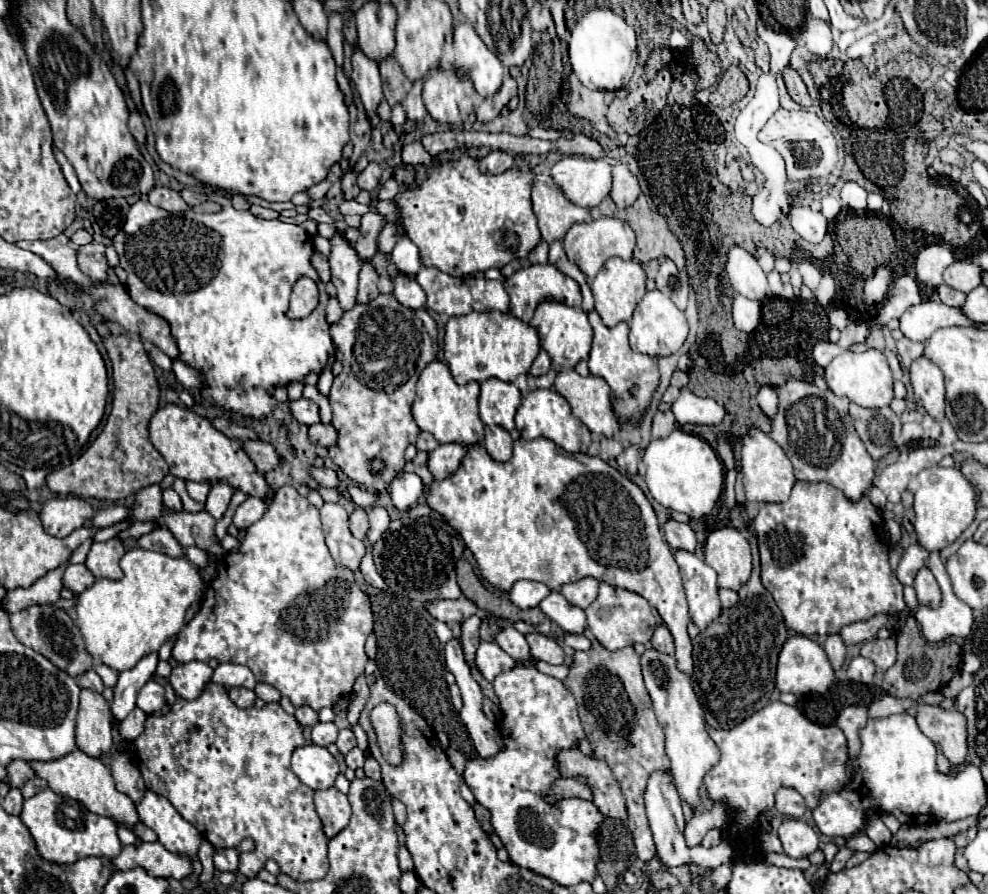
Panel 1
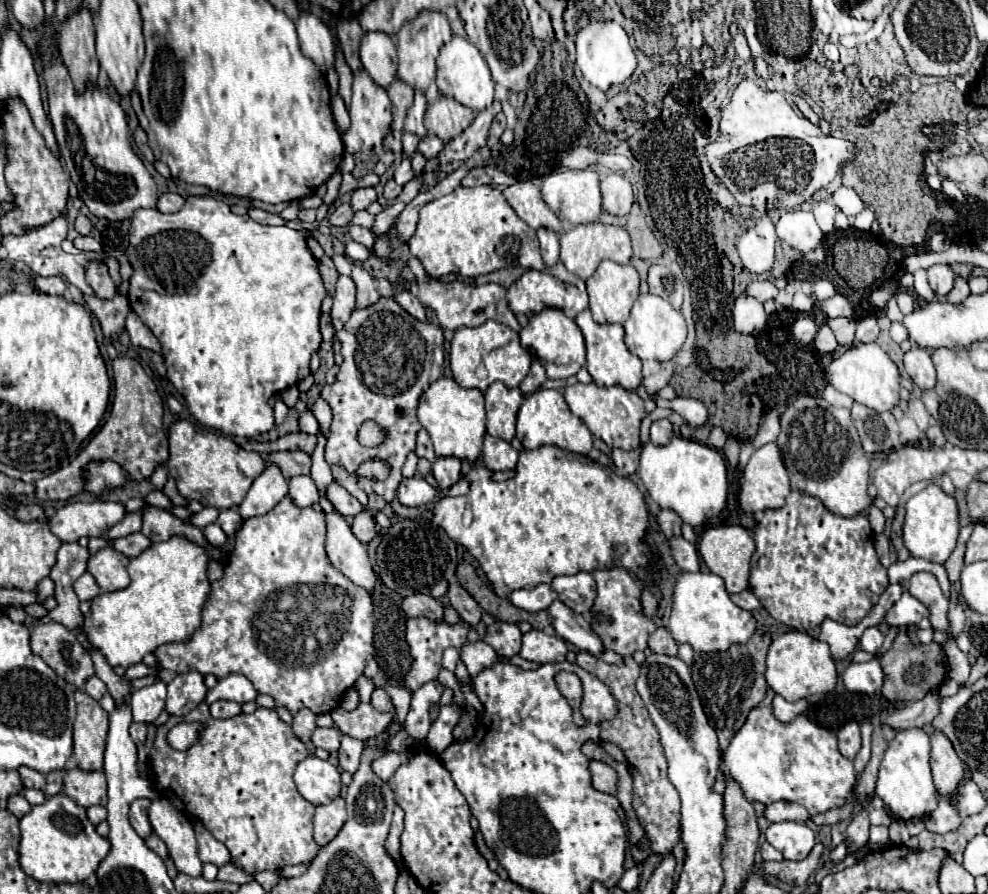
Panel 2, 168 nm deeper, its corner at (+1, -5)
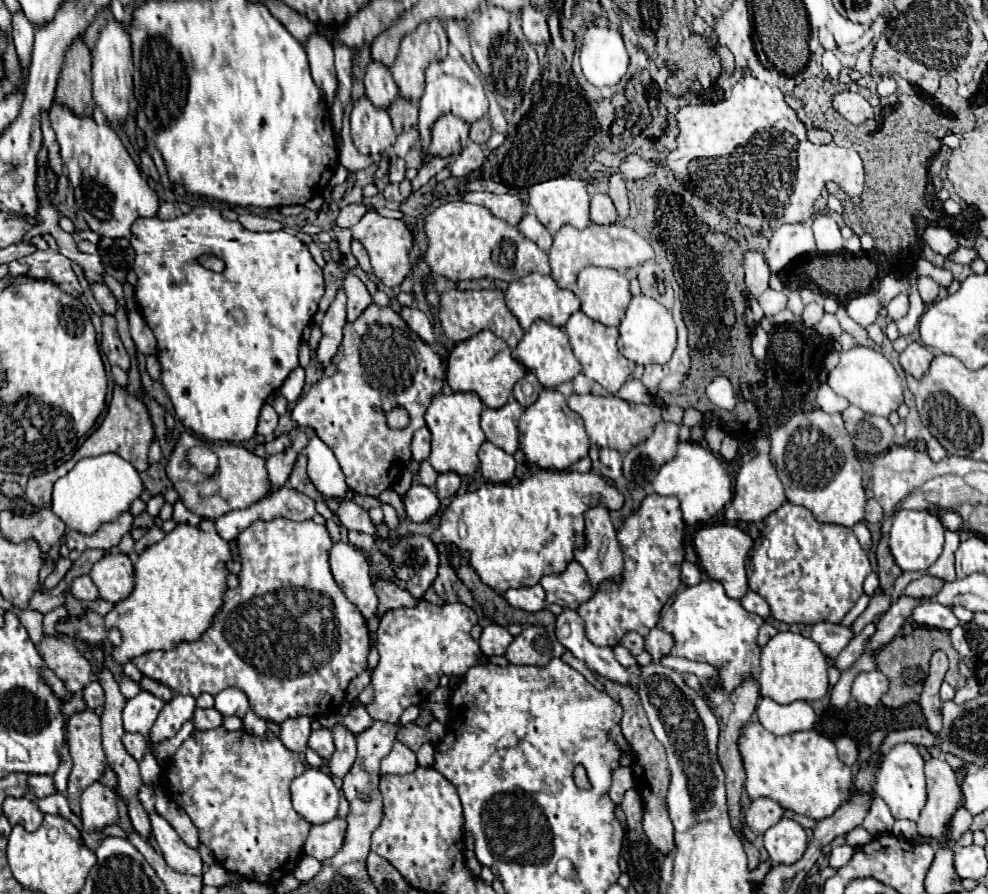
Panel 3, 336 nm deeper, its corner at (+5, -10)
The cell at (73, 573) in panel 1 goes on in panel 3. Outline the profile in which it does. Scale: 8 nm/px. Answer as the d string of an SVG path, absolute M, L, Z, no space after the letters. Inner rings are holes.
M80 575L72 581L72 587L70 587L72 595L80 601L94 601L98 599L98 589L96 585L92 583L92 579L88 575Z

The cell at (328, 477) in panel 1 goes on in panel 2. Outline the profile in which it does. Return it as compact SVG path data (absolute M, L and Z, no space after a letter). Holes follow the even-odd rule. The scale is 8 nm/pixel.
M332 482L332 484L328 486L326 498L334 504L336 512L340 512L340 514L344 514L344 516L356 516L356 514L360 514L360 512L364 510L362 504L360 504L352 494L348 494L342 486L338 486L336 482Z

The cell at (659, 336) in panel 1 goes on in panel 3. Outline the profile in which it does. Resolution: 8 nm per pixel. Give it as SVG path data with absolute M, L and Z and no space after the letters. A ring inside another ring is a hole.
M646 295L632 297L632 301L626 309L626 315L620 323L618 349L626 359L630 359L638 365L650 365L650 363L664 365L664 363L668 363L674 349L676 349L676 323L672 319L672 313L666 307L662 307L656 299L650 299Z

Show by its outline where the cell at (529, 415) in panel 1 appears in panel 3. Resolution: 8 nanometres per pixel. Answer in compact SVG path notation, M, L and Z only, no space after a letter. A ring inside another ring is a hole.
M544 389L536 403L532 403L524 415L518 419L520 433L520 449L526 453L526 459L538 467L552 467L556 471L564 471L572 467L578 459L588 455L588 433L584 429L582 419L568 409L566 397L556 389Z

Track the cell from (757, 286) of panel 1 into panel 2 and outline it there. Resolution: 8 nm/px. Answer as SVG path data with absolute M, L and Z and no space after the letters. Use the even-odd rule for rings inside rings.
M754 280L754 282L748 286L746 294L758 298L758 302L764 304L764 302L768 302L768 300L772 300L772 298L778 296L778 288L776 288L772 282L768 282L768 280Z

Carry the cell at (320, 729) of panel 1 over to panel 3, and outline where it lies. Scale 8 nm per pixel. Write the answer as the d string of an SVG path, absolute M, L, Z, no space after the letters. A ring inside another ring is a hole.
M330 729L312 731L310 741L308 741L308 747L314 749L322 759L328 759L334 753L334 739L332 739Z

